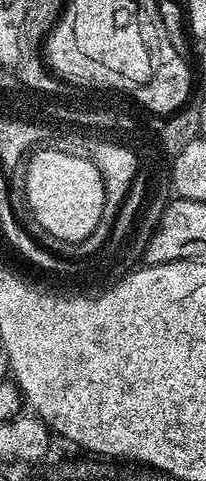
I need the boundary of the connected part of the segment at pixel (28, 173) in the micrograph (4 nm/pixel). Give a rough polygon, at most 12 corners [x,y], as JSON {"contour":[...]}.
{"contour":[[41,146],[25,200],[54,241],[74,244],[103,218],[91,161]]}

